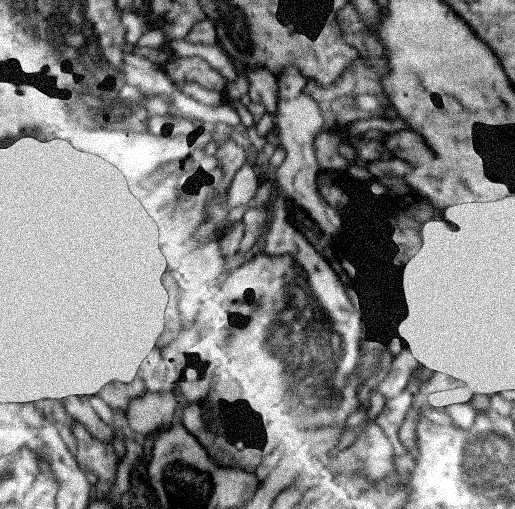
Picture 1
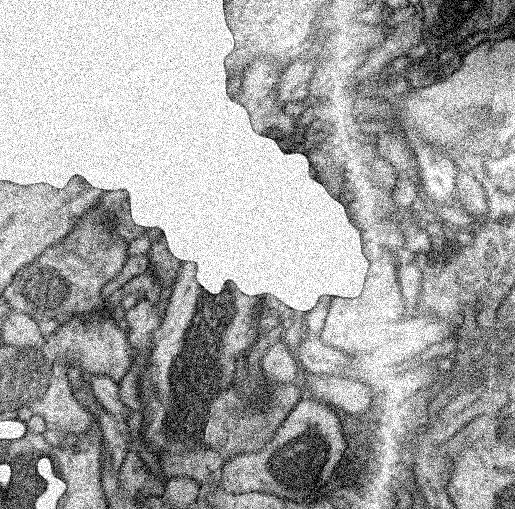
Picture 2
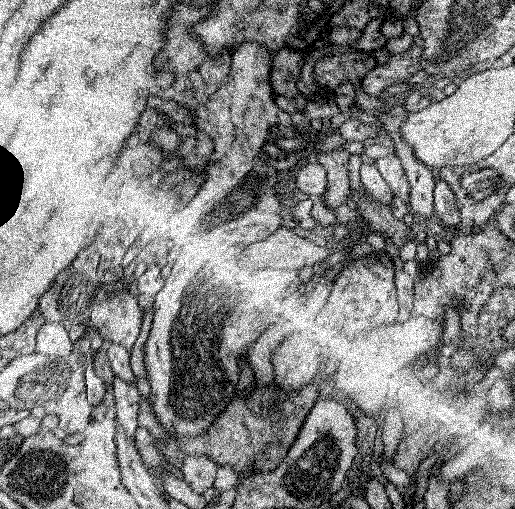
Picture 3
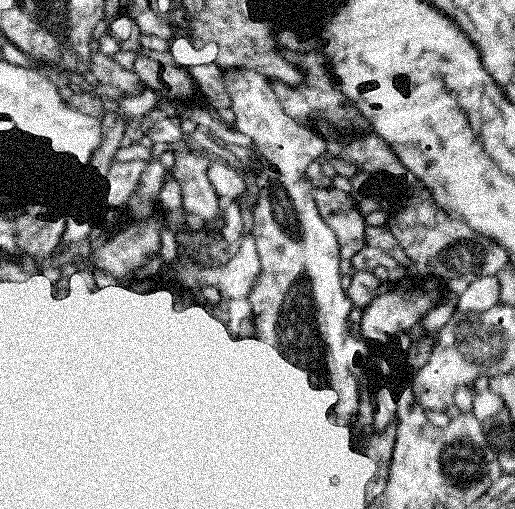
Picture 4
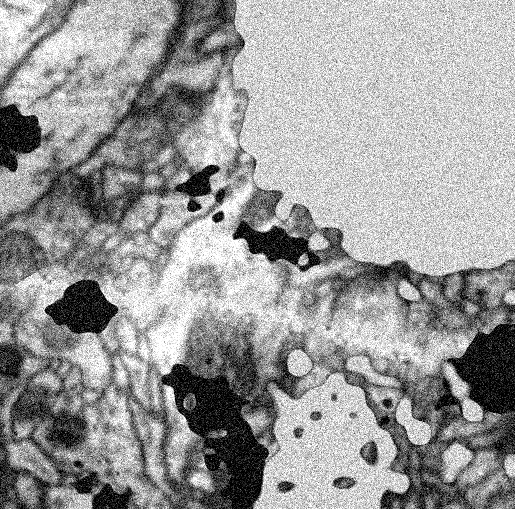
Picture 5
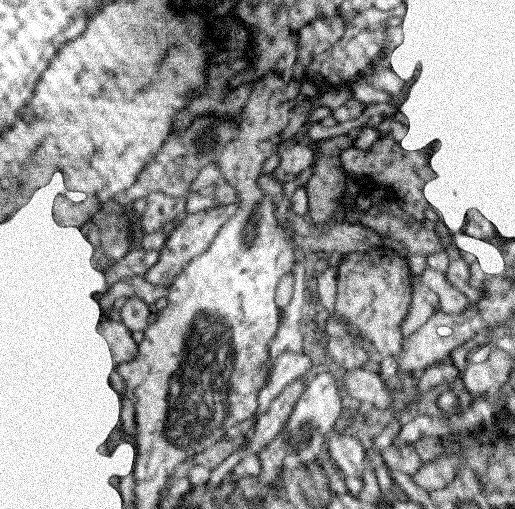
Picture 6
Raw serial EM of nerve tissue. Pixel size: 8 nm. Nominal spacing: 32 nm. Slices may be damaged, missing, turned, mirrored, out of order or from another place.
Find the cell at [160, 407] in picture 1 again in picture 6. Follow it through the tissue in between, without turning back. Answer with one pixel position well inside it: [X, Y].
[360, 384]

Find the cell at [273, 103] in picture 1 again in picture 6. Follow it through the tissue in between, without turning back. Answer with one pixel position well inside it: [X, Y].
[315, 39]

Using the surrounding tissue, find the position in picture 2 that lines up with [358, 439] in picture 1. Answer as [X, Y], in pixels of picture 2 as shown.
[145, 466]

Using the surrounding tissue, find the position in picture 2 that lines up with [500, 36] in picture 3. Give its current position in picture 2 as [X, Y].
[496, 5]

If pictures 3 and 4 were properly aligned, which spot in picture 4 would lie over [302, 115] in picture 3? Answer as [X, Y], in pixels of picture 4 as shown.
[214, 122]

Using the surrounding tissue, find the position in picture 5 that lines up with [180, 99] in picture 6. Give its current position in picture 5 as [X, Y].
[156, 64]

